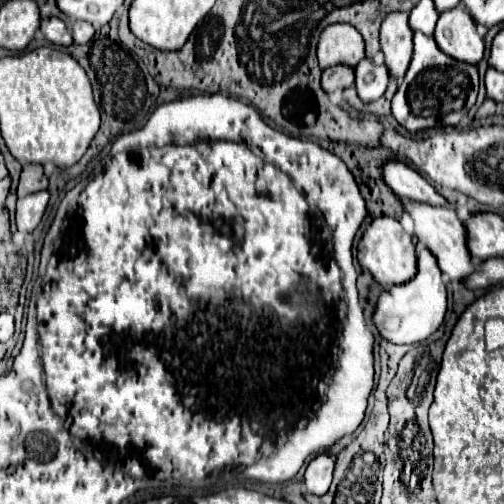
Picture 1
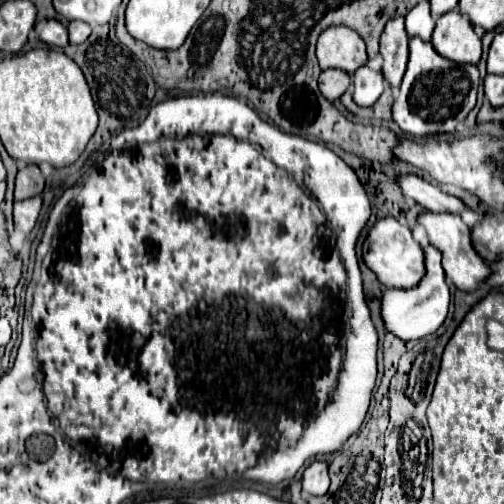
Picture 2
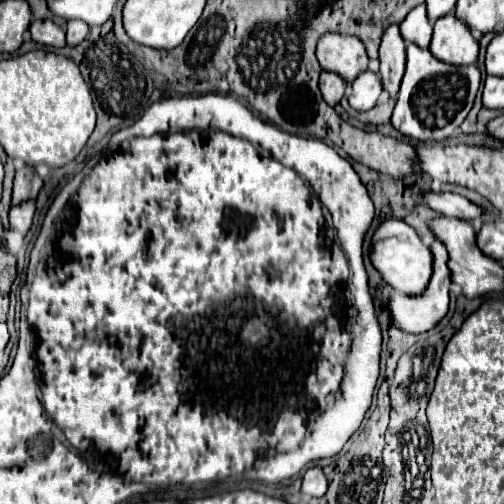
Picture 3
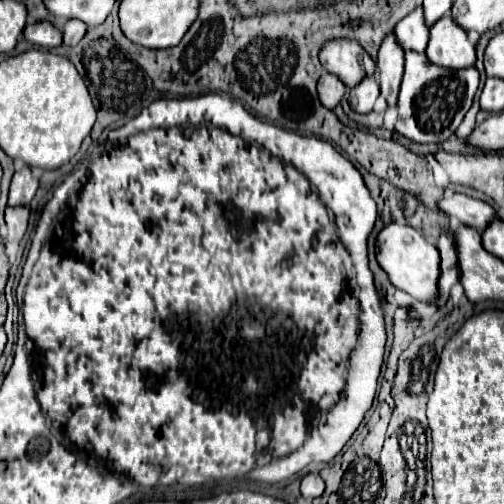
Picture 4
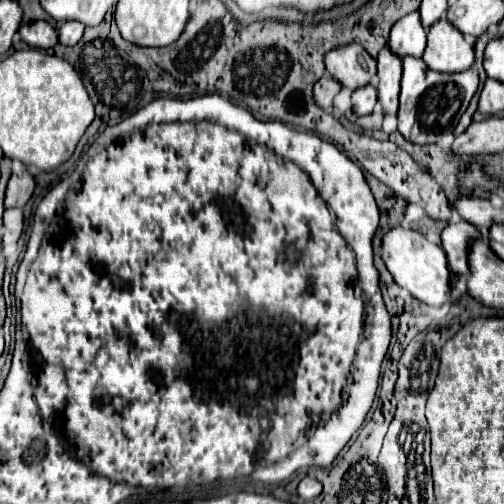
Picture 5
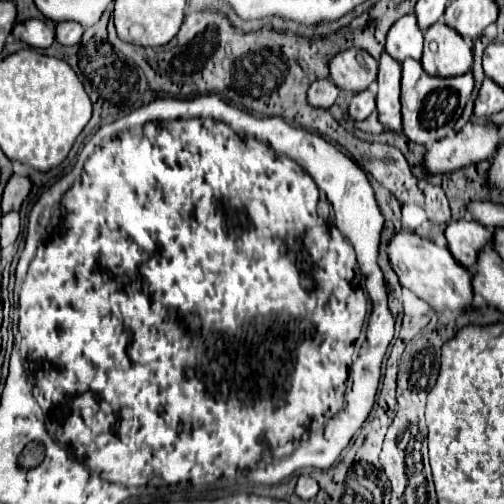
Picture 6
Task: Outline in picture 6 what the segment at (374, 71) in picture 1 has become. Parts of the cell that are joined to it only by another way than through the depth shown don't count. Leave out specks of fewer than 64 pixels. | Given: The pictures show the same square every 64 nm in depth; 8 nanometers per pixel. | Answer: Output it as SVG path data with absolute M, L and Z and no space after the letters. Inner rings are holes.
M364 90L364 92L358 92L358 94L352 96L352 100L350 100L350 118L366 120L372 110L376 110L376 104L374 104L374 94L370 90Z

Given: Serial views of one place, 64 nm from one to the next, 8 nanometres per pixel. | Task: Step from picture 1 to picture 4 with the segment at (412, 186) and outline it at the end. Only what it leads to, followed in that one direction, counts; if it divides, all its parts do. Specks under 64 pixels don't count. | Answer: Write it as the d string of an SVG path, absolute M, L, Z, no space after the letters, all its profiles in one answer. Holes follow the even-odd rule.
M464 194L444 196L444 200L440 202L440 210L448 216L458 218L462 224L476 228L478 232L488 228L488 224L492 224L492 220L498 218L498 212L490 204Z

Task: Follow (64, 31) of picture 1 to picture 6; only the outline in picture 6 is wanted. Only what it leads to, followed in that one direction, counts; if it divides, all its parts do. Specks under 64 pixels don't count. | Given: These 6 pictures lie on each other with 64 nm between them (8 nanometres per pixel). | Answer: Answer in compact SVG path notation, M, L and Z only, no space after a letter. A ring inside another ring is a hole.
M42 20L18 22L12 30L12 36L32 48L48 48L54 42L54 30L50 30Z

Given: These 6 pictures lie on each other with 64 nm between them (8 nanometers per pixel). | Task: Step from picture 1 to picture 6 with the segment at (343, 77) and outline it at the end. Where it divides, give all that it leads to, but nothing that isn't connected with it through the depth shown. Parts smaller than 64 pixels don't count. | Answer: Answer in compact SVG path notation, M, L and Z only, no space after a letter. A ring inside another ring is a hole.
M316 80L308 88L308 104L314 108L330 108L338 98L338 88L332 80Z

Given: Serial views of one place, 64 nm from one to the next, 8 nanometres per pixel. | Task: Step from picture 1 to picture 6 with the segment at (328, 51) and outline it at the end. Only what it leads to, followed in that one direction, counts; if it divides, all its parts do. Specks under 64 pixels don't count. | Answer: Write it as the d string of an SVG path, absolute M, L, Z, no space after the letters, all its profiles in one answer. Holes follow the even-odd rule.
M350 48L336 54L330 62L330 78L340 90L358 94L366 90L378 74L378 62L360 48Z

